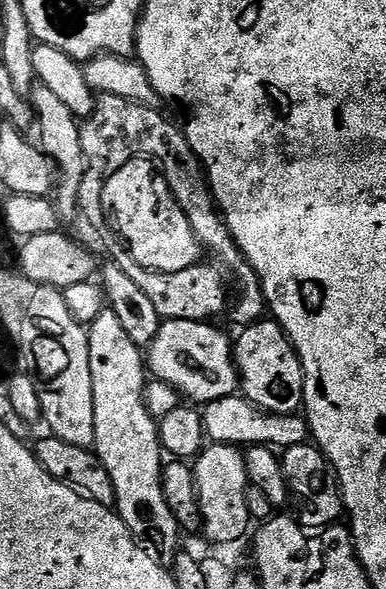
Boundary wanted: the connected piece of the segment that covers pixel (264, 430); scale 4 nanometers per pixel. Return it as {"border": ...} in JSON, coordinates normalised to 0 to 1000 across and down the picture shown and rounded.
{"border":[[[614,669],[580,677],[560,677],[531,688],[523,696],[531,739],[541,749],[562,754],[606,754],[614,757],[661,757],[692,754],[725,764],[762,756],[795,752],[803,744],[795,711],[777,703],[710,705],[681,699],[663,688]]]}

